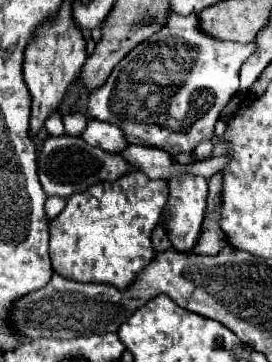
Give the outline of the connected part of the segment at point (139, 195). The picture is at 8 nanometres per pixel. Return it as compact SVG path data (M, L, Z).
M128 173L116 181L98 181L80 195L70 195L64 211L50 221L50 261L54 273L78 283L104 283L120 291L128 289L140 269L156 259L150 237L162 219L168 193L168 181L152 181L142 173Z

